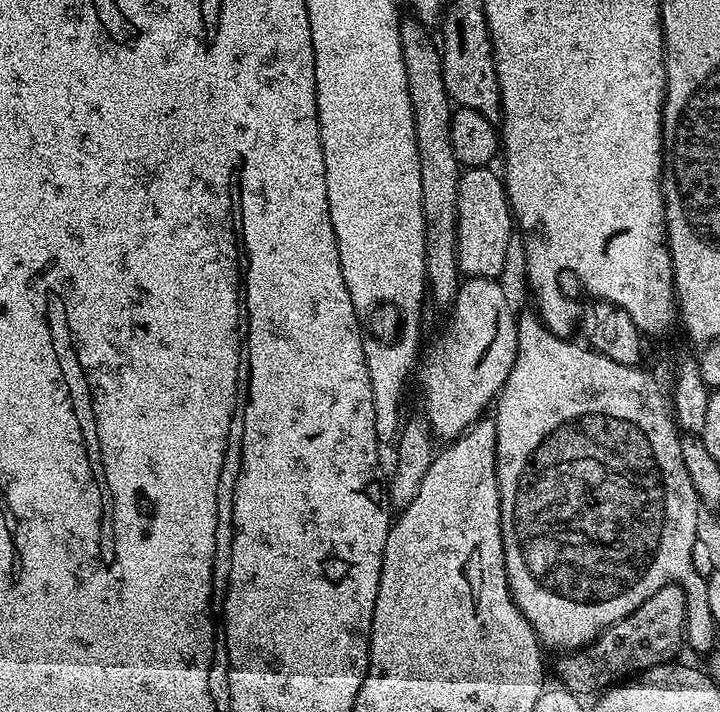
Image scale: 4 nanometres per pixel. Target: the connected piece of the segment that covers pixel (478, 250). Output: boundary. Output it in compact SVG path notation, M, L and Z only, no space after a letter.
M491 167L464 168L458 182L458 266L465 277L490 278L503 277L504 267L508 264L508 247L514 236L514 217L512 208L508 205L508 195L504 189L504 182L499 171L492 172Z

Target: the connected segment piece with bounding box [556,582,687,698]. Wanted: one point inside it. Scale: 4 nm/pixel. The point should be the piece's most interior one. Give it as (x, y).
(649, 636)

